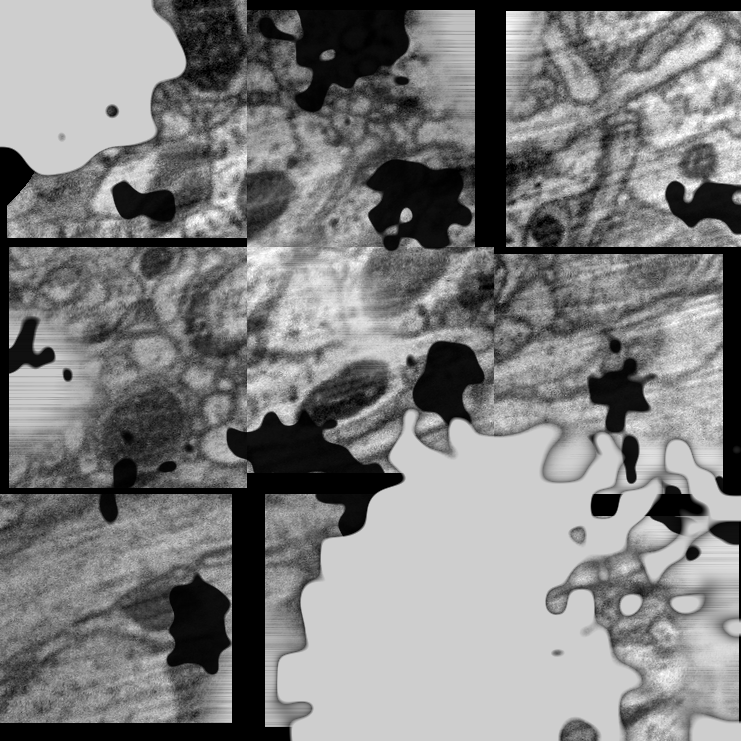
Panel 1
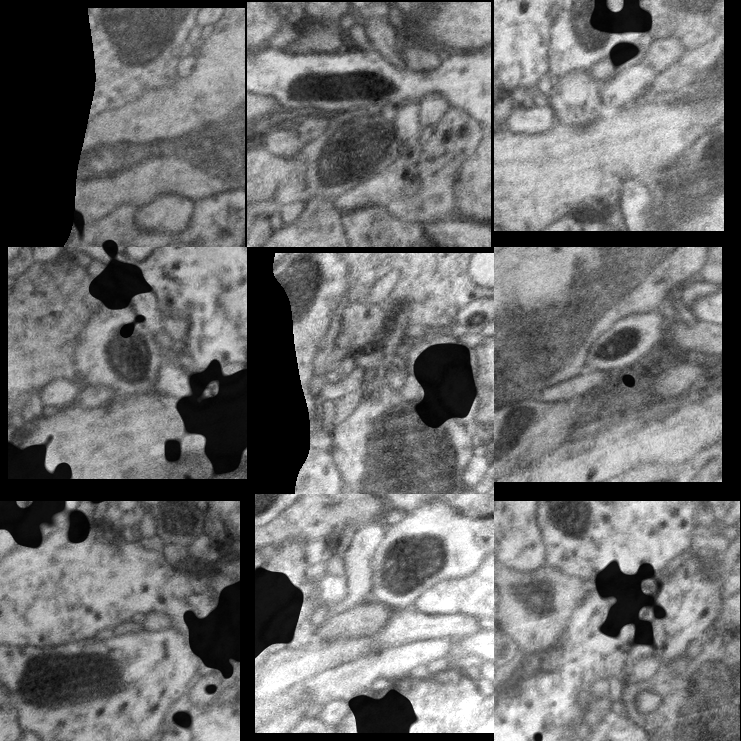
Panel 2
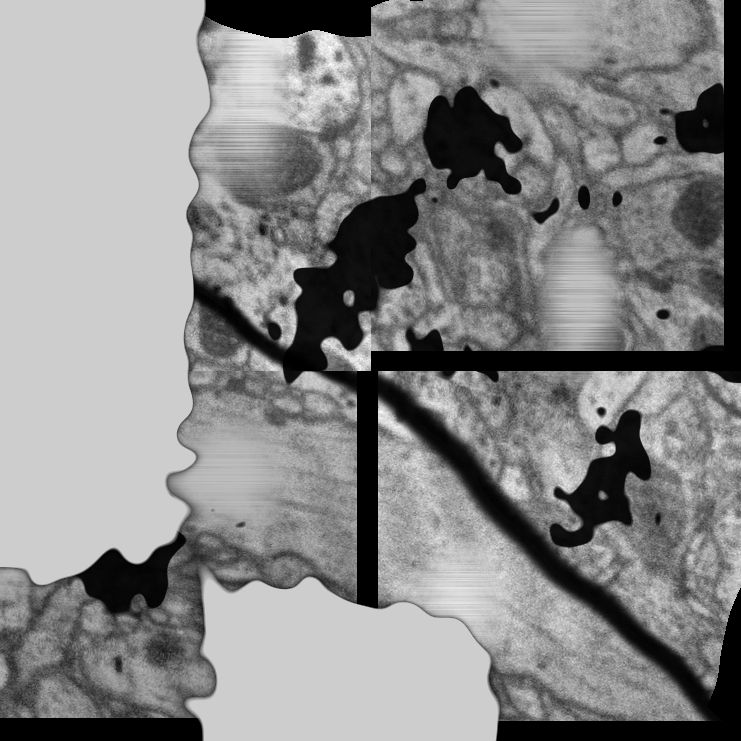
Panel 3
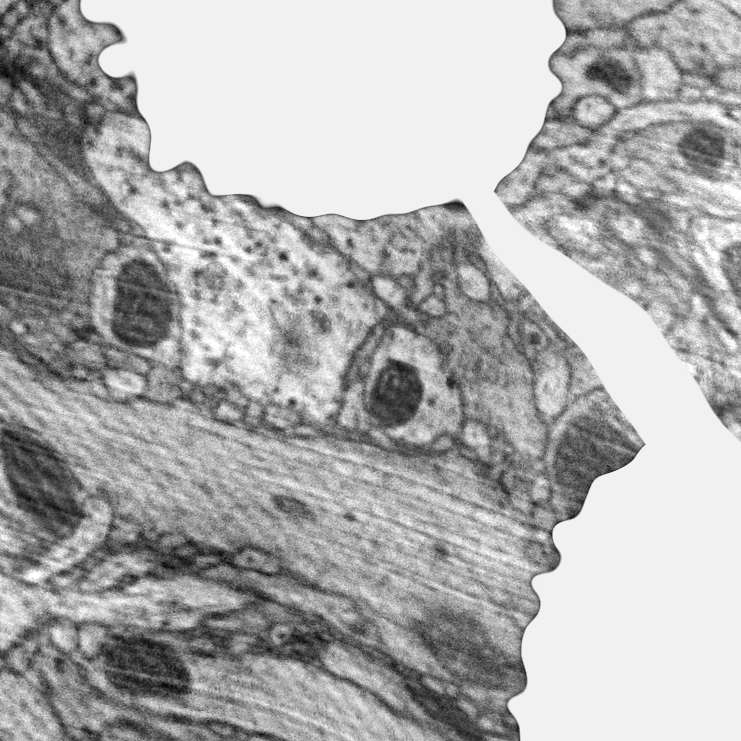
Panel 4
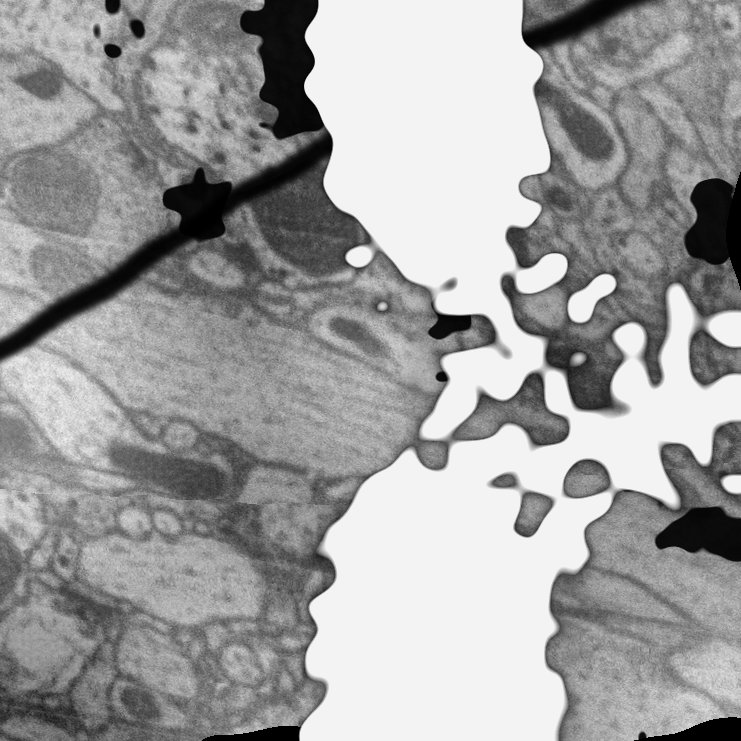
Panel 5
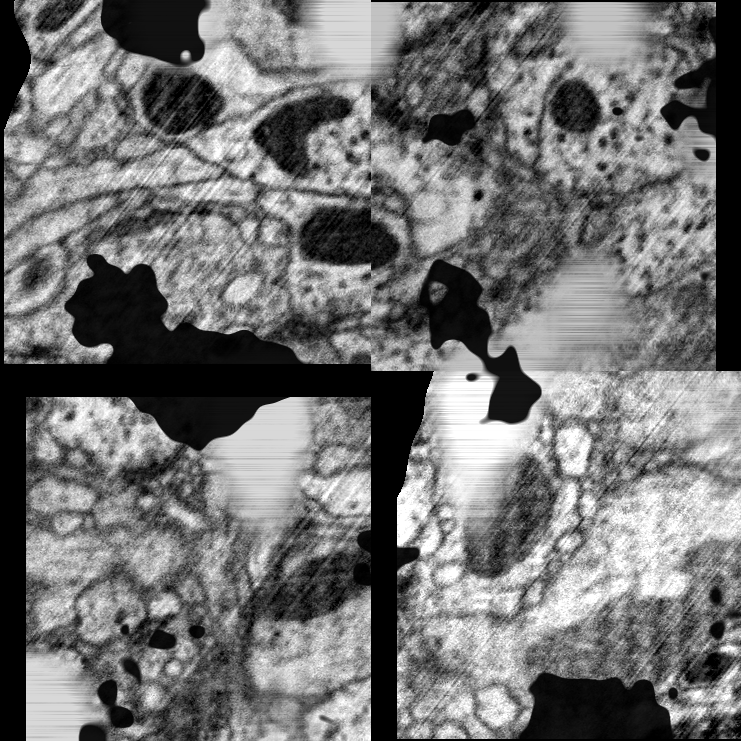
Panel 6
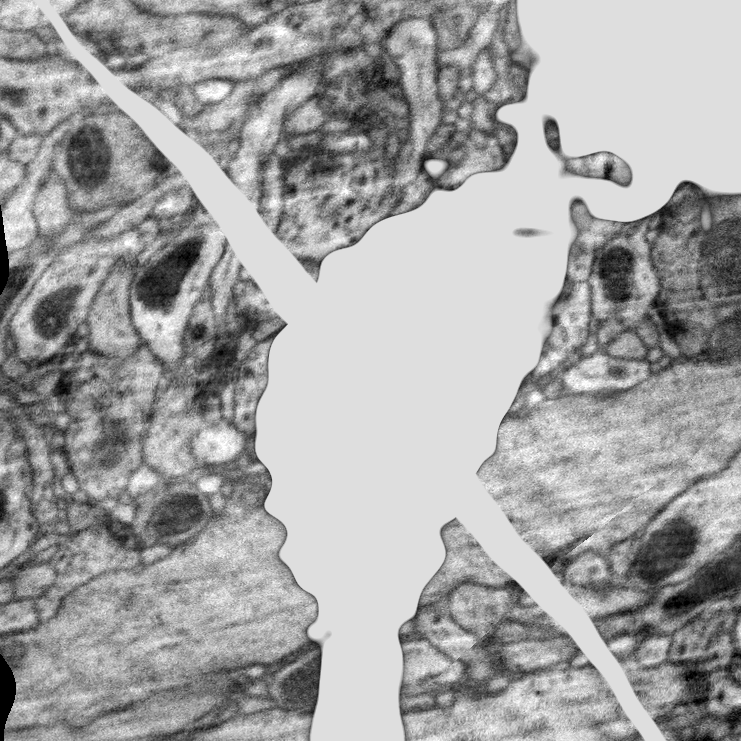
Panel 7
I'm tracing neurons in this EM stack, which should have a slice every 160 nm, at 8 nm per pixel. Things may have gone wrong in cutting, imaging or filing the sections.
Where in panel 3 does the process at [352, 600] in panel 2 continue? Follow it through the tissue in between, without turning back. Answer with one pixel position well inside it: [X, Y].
[641, 143]

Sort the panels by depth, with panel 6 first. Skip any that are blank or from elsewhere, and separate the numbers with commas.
6, 2, 4, 3, 7, 5, 1

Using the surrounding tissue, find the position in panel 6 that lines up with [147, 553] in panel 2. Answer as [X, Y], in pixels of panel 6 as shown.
[404, 128]

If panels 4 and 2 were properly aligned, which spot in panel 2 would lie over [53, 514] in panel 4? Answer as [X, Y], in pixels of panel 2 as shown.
[685, 219]

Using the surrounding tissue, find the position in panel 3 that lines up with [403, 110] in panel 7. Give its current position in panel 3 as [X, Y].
[420, 158]

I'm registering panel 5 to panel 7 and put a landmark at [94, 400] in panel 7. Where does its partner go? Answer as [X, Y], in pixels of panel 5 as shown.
[657, 274]

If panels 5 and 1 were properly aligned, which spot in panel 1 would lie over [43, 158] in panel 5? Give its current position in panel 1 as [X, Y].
[708, 235]

